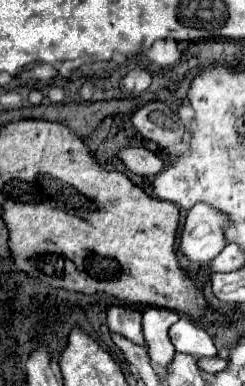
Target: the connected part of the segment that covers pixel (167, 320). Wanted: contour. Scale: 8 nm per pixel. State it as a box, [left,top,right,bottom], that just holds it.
[143,308,181,370]

